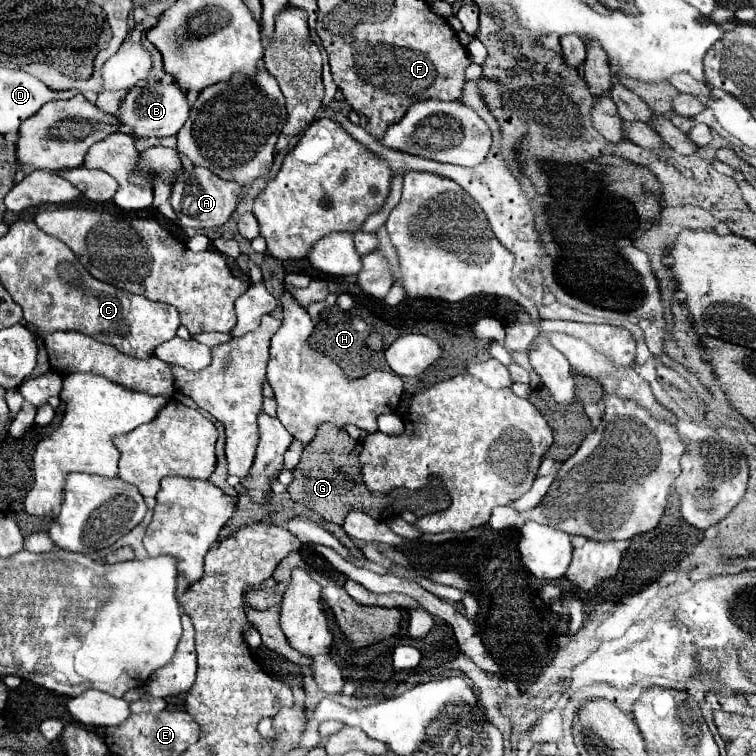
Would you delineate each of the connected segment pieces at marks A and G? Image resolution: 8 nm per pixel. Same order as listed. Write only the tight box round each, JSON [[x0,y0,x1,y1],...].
[[171,166,243,228],[287,424,451,524]]

